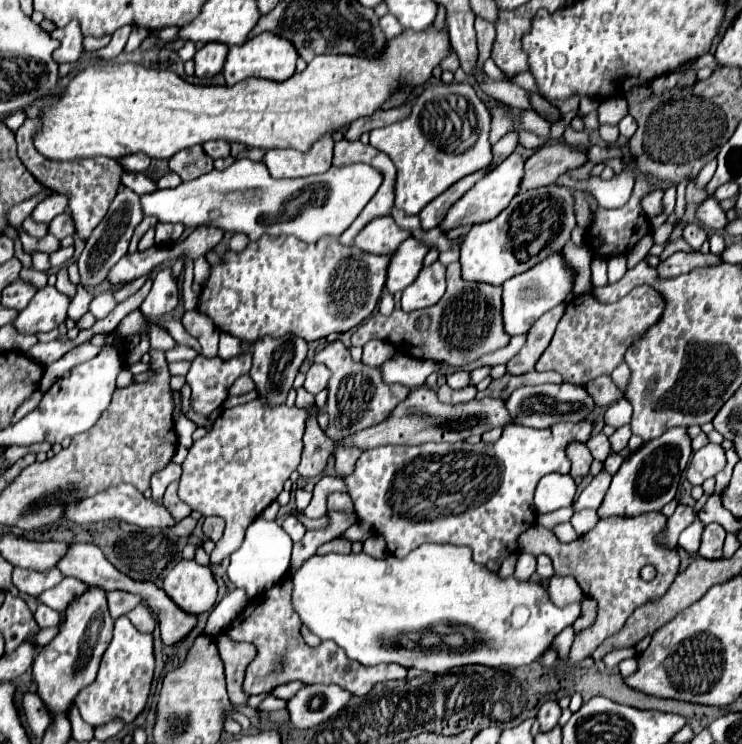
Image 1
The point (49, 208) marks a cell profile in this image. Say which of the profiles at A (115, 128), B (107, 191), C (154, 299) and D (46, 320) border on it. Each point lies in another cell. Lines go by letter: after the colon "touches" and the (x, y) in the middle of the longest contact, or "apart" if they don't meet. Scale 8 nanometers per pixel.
A: apart
B: touches (64, 196)
C: apart
D: apart

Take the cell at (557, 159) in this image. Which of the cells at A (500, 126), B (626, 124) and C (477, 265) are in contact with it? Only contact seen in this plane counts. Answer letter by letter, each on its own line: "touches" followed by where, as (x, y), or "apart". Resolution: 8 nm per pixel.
A: apart
B: apart
C: touches (537, 186)

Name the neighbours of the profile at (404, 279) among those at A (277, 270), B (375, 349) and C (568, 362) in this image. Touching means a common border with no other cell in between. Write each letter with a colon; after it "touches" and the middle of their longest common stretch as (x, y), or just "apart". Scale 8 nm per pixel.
A: touches (385, 272)
B: apart
C: apart

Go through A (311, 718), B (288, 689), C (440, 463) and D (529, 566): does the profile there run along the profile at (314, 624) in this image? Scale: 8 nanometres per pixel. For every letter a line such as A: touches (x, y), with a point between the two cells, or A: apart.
A: apart
B: apart
C: touches (441, 543)
D: touches (519, 579)

